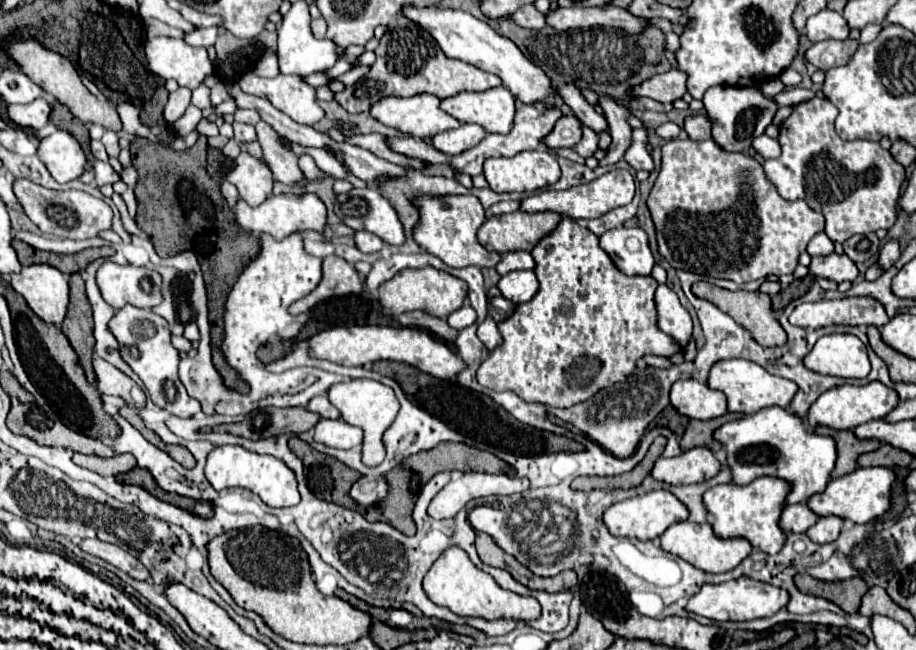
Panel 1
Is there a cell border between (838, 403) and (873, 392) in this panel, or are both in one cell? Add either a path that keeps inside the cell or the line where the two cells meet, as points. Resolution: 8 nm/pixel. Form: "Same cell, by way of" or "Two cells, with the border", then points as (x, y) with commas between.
Same cell, by way of (855, 394)

